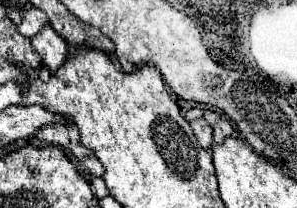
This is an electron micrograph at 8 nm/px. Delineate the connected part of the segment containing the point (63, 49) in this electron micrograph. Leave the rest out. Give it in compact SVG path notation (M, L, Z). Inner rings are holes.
M47 26L45 30L41 30L41 34L37 34L37 38L31 38L33 48L39 52L41 62L51 70L57 72L59 66L67 60L69 56L69 48L67 42L51 30L51 26Z

